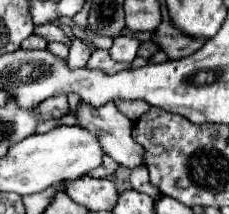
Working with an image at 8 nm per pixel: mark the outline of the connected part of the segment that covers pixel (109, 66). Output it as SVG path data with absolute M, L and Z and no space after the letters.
M94 50L86 68L94 68L94 70L102 70L104 74L116 74L120 70L126 70L130 64L118 64L118 62L112 62L110 60L110 54L108 50Z

